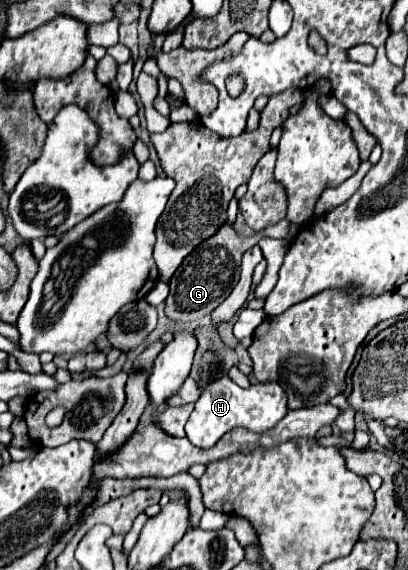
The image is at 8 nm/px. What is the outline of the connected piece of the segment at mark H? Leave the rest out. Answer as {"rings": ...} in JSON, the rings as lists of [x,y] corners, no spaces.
{"rings":[[[220,377],[218,381],[210,383],[206,391],[196,401],[196,407],[186,423],[186,437],[196,447],[208,449],[212,447],[224,433],[232,431],[234,427],[248,427],[252,431],[268,431],[286,415],[286,393],[278,383],[256,383],[248,389],[238,387],[230,381],[230,377]]]}

